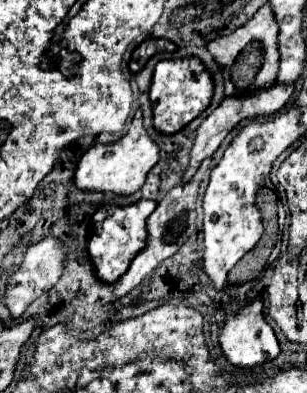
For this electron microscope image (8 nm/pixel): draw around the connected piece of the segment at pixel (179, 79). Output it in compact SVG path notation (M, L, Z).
M191 57L191 59L181 59L181 61L157 63L153 79L151 79L151 87L149 87L149 101L153 107L155 131L165 133L165 135L173 135L181 131L209 105L211 95L213 95L213 81L199 59Z

